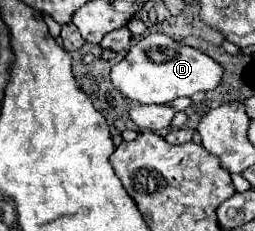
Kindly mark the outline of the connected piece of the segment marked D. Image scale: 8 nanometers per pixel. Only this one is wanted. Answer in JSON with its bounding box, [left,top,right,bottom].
[110,33,222,103]

